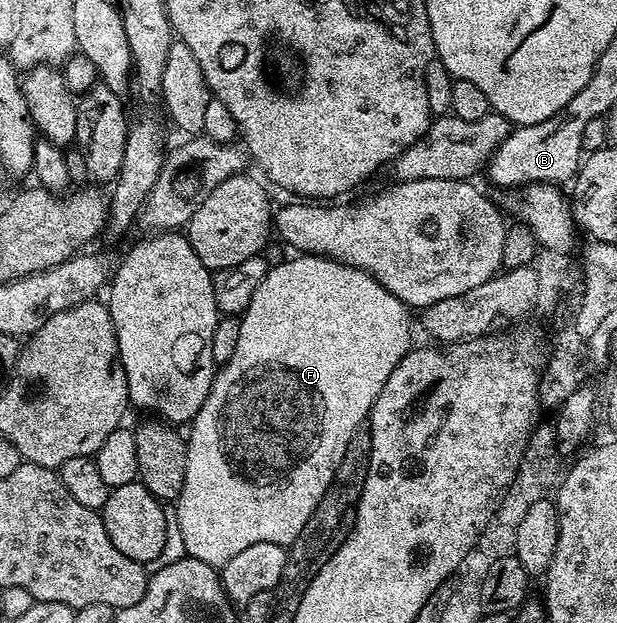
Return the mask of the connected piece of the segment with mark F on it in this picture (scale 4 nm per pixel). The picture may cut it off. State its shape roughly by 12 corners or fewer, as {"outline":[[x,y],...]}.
{"outline":[[271,264],[188,425],[176,520],[287,547],[410,352],[408,306]]}

